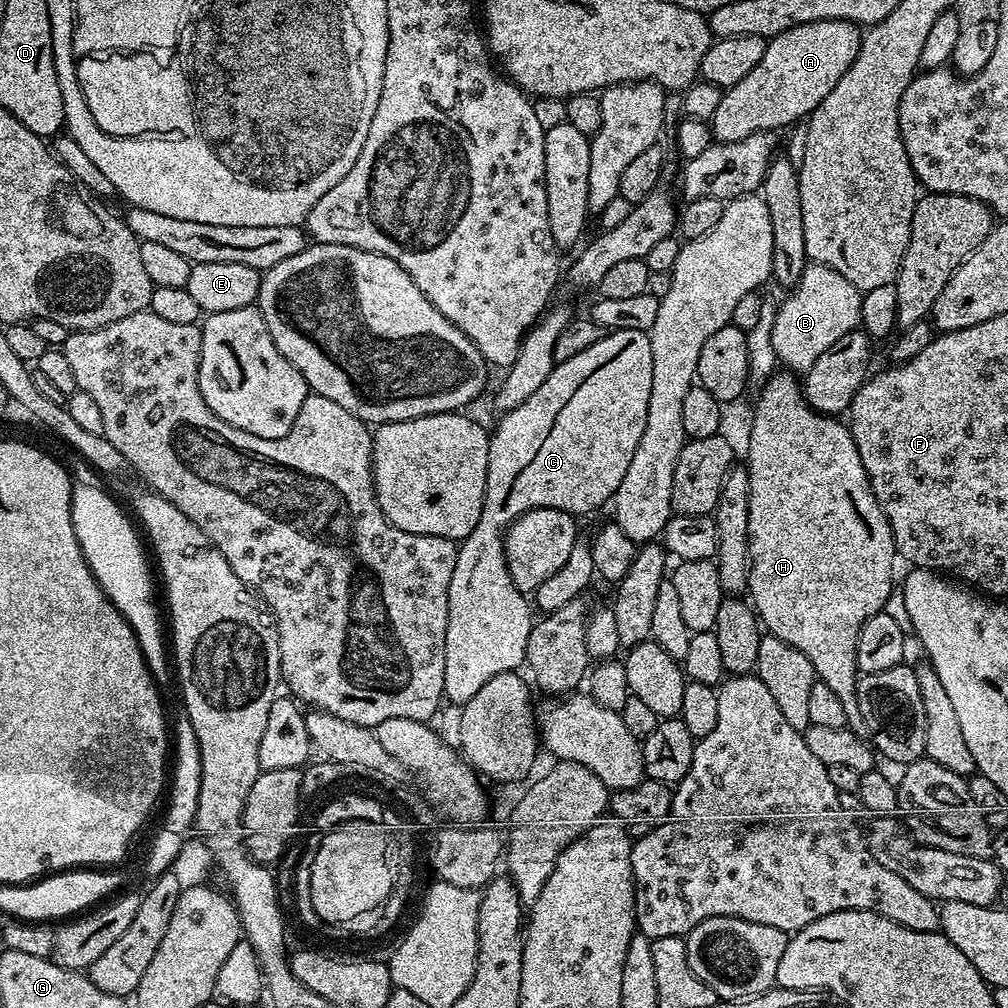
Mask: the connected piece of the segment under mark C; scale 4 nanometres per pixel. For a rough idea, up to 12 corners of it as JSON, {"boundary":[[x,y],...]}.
{"boundary":[[608,332],[490,432],[450,578],[444,700],[525,663],[504,534],[615,497],[650,338]]}

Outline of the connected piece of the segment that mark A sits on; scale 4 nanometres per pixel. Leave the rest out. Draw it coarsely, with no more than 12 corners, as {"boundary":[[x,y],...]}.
{"boundary":[[810,22],[771,37],[723,89],[722,144],[811,116],[850,70],[861,29]]}

